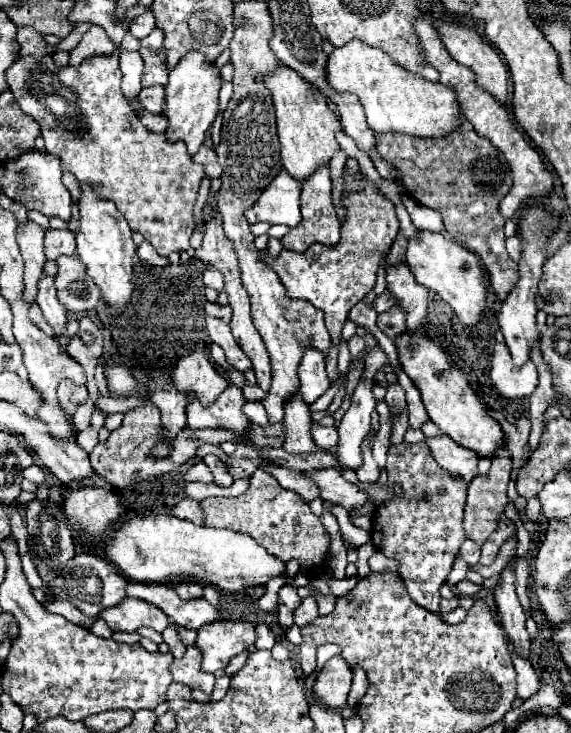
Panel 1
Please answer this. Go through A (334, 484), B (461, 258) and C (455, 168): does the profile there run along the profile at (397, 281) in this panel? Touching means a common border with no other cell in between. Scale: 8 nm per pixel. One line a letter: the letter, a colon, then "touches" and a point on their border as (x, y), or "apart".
A: apart
B: touches (415, 278)
C: apart

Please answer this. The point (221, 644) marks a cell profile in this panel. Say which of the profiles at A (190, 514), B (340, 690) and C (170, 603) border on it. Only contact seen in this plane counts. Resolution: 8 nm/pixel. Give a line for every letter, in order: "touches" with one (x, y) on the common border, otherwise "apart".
A: apart
B: apart
C: touches (209, 622)

